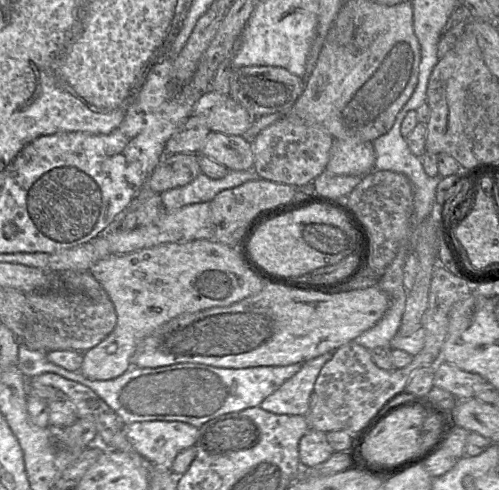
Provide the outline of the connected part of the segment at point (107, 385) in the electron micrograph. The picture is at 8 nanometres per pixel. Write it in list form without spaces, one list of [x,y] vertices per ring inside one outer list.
[[[20,342],[16,366],[27,378],[54,373],[90,388],[126,425],[159,420],[184,422],[199,428],[218,416],[258,406],[278,415],[299,415],[307,418],[314,384],[333,353],[327,352],[303,364],[288,366],[231,369],[199,363],[178,363],[157,368],[131,367],[112,380],[91,380],[80,371],[68,371],[49,362],[46,353],[30,349]]]

